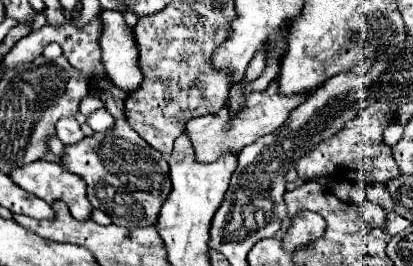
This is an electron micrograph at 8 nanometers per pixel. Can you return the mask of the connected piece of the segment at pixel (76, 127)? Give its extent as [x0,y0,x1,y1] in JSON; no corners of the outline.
[56,118,82,144]

